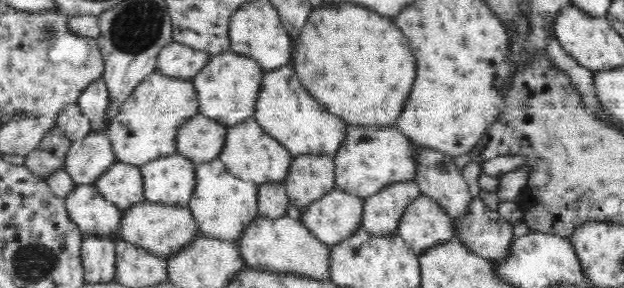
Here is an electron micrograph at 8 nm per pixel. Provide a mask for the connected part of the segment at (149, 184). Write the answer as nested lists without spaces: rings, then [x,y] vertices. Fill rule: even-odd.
[[[177,152],[141,165],[144,200],[186,206],[196,187],[196,165]]]

